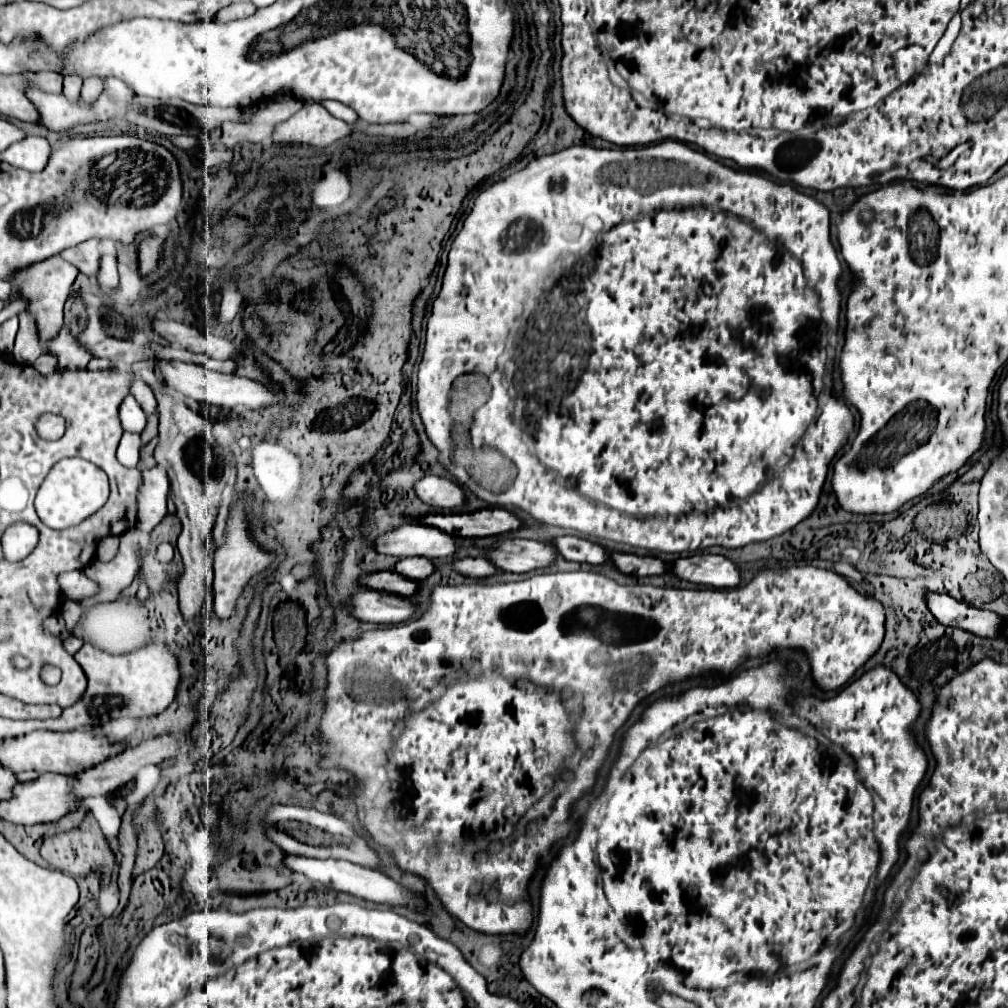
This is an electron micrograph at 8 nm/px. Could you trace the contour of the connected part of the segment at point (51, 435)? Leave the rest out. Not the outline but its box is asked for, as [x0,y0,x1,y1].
[36,414,65,441]

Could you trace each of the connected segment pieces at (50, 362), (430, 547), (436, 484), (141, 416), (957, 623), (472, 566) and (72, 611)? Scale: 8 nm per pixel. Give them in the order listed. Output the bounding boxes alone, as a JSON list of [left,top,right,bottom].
[[32,355,57,375],[373,525,457,557],[413,475,465,509],[119,395,147,433],[925,593,1003,637],[451,557,497,579],[61,601,83,631]]

